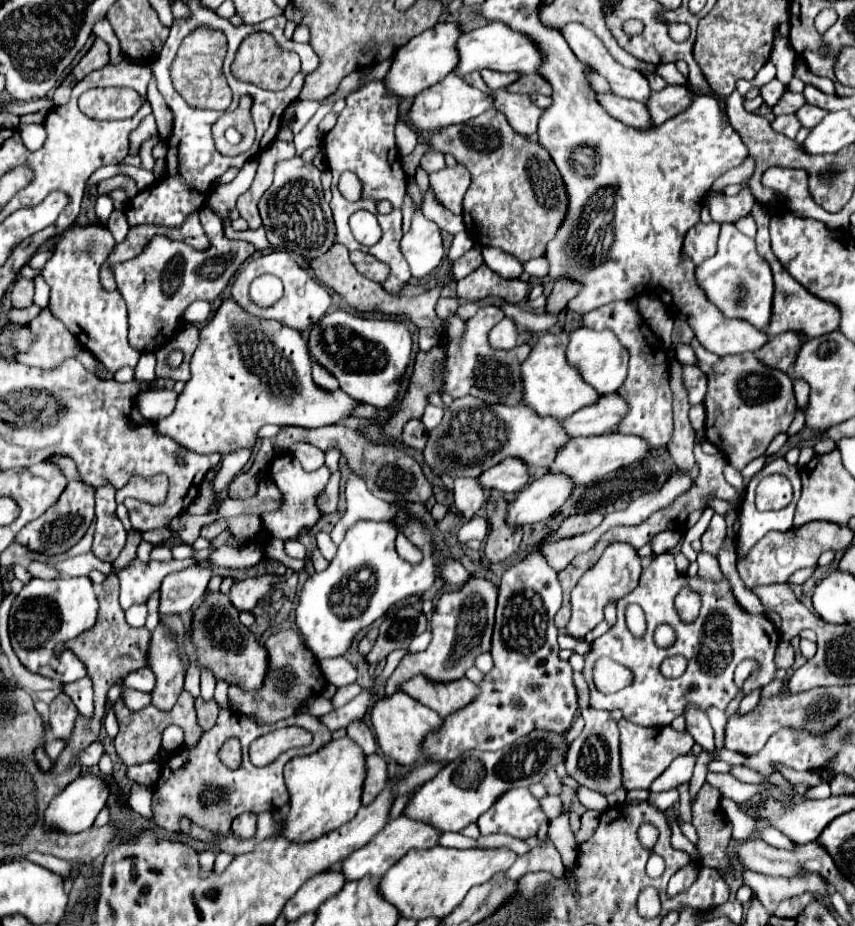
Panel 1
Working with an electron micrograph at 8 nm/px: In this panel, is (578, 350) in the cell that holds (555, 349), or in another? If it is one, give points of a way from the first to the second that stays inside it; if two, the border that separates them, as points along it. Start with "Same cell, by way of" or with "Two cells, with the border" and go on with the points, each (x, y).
Two cells, with the border (569, 332), (570, 340), (566, 349), (568, 361), (582, 372), (583, 380), (593, 386), (600, 395)

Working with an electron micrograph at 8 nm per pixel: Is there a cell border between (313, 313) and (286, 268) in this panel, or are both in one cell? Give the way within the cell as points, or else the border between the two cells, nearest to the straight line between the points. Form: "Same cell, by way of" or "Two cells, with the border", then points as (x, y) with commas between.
Same cell, by way of (291, 291)

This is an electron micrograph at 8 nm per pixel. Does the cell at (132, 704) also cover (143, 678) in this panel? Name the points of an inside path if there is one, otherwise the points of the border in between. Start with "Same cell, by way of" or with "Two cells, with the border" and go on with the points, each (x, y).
Two cells, with the border (123, 686), (125, 686), (125, 688), (131, 688), (139, 690), (141, 692), (151, 693)

